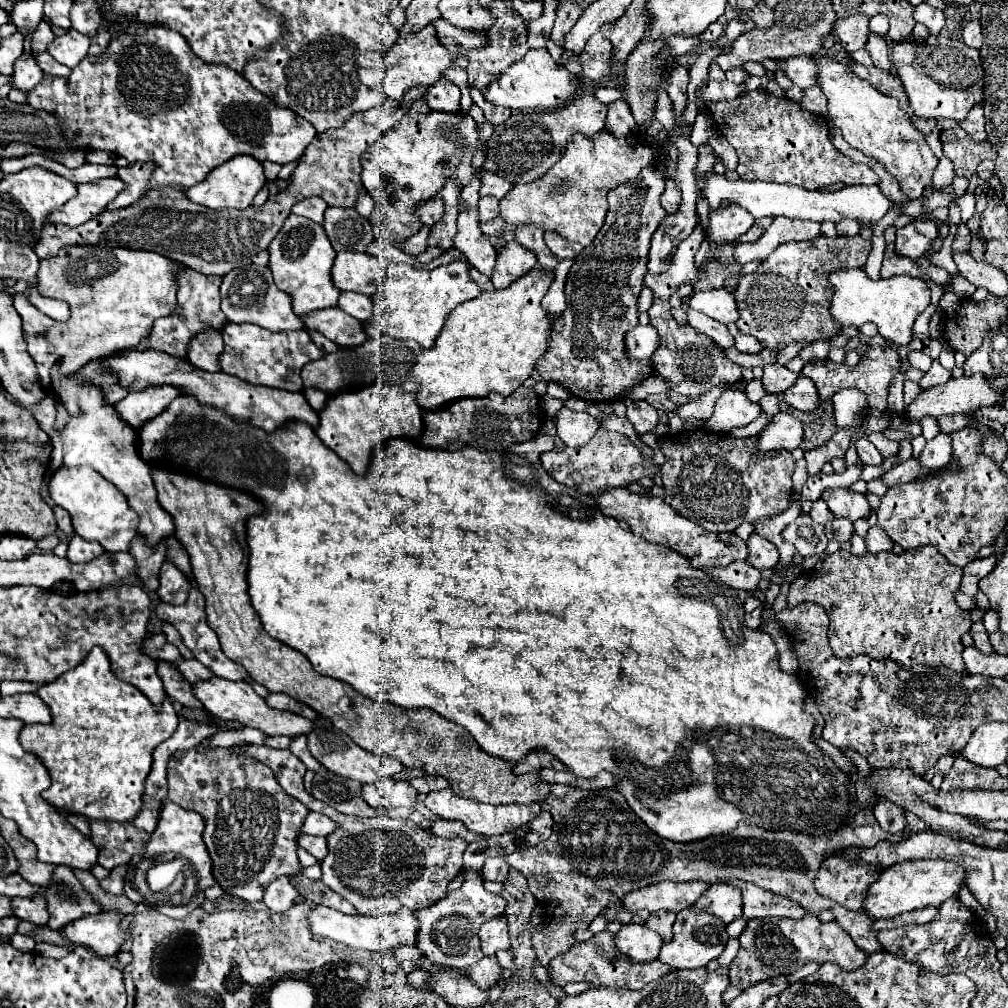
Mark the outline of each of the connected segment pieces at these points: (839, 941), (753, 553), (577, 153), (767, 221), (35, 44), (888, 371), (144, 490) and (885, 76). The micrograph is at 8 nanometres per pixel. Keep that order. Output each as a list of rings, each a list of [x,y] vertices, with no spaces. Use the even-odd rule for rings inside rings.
[[[805,913],[801,919],[749,919],[741,937],[741,949],[733,963],[729,965],[729,979],[731,985],[737,989],[749,989],[751,985],[777,977],[777,975],[791,975],[799,967],[815,961],[815,963],[839,963],[845,971],[857,969],[863,965],[867,953],[855,945],[855,941],[845,933],[837,921],[823,923],[817,915]]]
[[[753,533],[749,539],[747,539],[747,547],[749,547],[749,565],[757,567],[757,569],[771,569],[779,563],[779,551],[777,547],[767,541],[765,537]]]
[[[603,129],[601,133],[595,133],[593,137],[573,137],[573,141],[569,141],[569,145],[565,147],[563,157],[543,177],[527,185],[515,185],[501,199],[499,217],[503,219],[505,227],[501,229],[499,235],[503,235],[505,231],[515,231],[523,225],[537,225],[543,231],[555,231],[569,241],[581,243],[583,247],[591,245],[591,241],[595,239],[595,235],[599,233],[603,225],[603,219],[607,213],[607,193],[615,189],[615,181],[625,183],[625,181],[635,179],[643,167],[653,163],[655,155],[657,155],[657,147],[647,145],[647,141],[641,143],[641,137],[619,139],[619,137],[613,137],[607,129]]]
[[[765,217],[765,219],[761,219],[761,221],[755,221],[753,227],[735,241],[735,245],[737,245],[737,243],[745,243],[745,241],[757,241],[757,239],[765,233],[765,229],[771,225],[771,221],[773,221],[771,217]]]
[[[41,21],[41,23],[37,25],[37,29],[35,29],[35,33],[33,33],[31,49],[33,49],[35,53],[41,53],[41,51],[45,51],[45,49],[47,49],[47,45],[49,45],[53,39],[55,39],[55,35],[53,35],[53,31],[51,31],[49,23]]]
[[[869,345],[867,351],[865,351],[865,355],[861,355],[859,365],[855,365],[855,367],[849,367],[845,363],[837,365],[837,363],[825,359],[825,361],[807,363],[801,373],[815,383],[815,387],[819,391],[819,397],[823,401],[829,399],[835,391],[839,391],[843,387],[857,387],[857,389],[861,389],[861,391],[867,393],[869,407],[875,407],[879,411],[885,411],[887,409],[887,385],[891,383],[893,375],[897,373],[899,363],[901,363],[901,355],[897,353],[897,349],[893,349],[889,345]]]
[[[59,365],[51,369],[51,393],[57,399],[57,403],[69,413],[67,425],[61,429],[63,437],[63,449],[65,465],[89,465],[97,473],[101,473],[107,481],[111,481],[117,489],[123,489],[123,493],[129,497],[129,505],[135,509],[135,513],[141,517],[141,535],[147,537],[149,545],[155,545],[157,541],[167,541],[169,545],[169,561],[173,561],[183,573],[191,575],[189,555],[185,553],[183,545],[175,539],[175,527],[171,515],[159,505],[157,493],[149,475],[149,465],[139,453],[139,435],[137,429],[131,427],[123,417],[117,413],[113,405],[105,401],[105,395],[101,387],[97,387],[93,381],[85,379],[83,375],[63,375],[59,371]]]
[[[871,67],[871,69],[869,69],[869,79],[867,79],[867,81],[869,81],[873,87],[881,89],[883,95],[897,97],[899,107],[901,107],[903,111],[909,111],[907,97],[905,97],[905,93],[903,93],[903,89],[901,89],[901,81],[897,81],[895,73],[885,73],[885,71],[877,69],[877,67]]]

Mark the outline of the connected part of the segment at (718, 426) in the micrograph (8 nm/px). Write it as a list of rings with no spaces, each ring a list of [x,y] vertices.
[[[727,387],[715,403],[713,417],[705,423],[707,431],[727,433],[731,427],[745,427],[755,421],[763,413],[759,403],[747,399],[747,395],[739,389]]]

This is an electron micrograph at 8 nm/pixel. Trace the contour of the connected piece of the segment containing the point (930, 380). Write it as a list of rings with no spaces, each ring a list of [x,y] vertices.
[[[933,361],[931,369],[929,369],[929,371],[923,375],[923,379],[919,381],[919,387],[921,387],[921,389],[927,389],[927,387],[933,387],[933,385],[941,385],[941,383],[945,383],[945,381],[949,381],[949,379],[951,379],[951,371],[943,369],[939,361]]]

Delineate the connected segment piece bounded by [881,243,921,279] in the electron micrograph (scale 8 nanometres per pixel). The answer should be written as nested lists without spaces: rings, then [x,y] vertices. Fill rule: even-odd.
[[[889,243],[887,245],[887,253],[883,259],[883,267],[881,267],[881,277],[889,279],[895,275],[913,275],[913,277],[921,277],[921,269],[917,267],[917,263],[909,257],[903,257],[895,251],[895,245]]]

